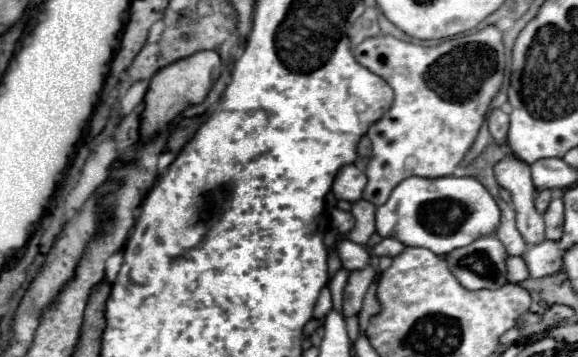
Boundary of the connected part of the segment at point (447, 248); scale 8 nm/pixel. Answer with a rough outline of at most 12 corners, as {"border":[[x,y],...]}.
{"border":[[410,177],[376,231],[446,255],[492,235],[500,209],[474,177]]}

